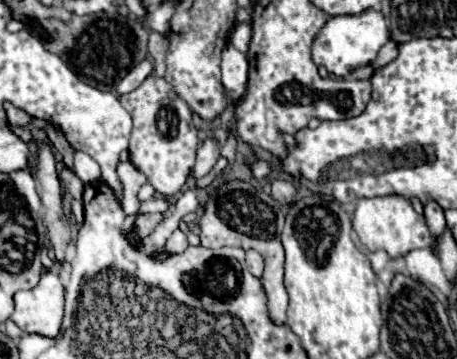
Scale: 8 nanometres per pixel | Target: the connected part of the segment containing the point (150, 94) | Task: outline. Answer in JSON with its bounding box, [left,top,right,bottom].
[119,75,199,197]

